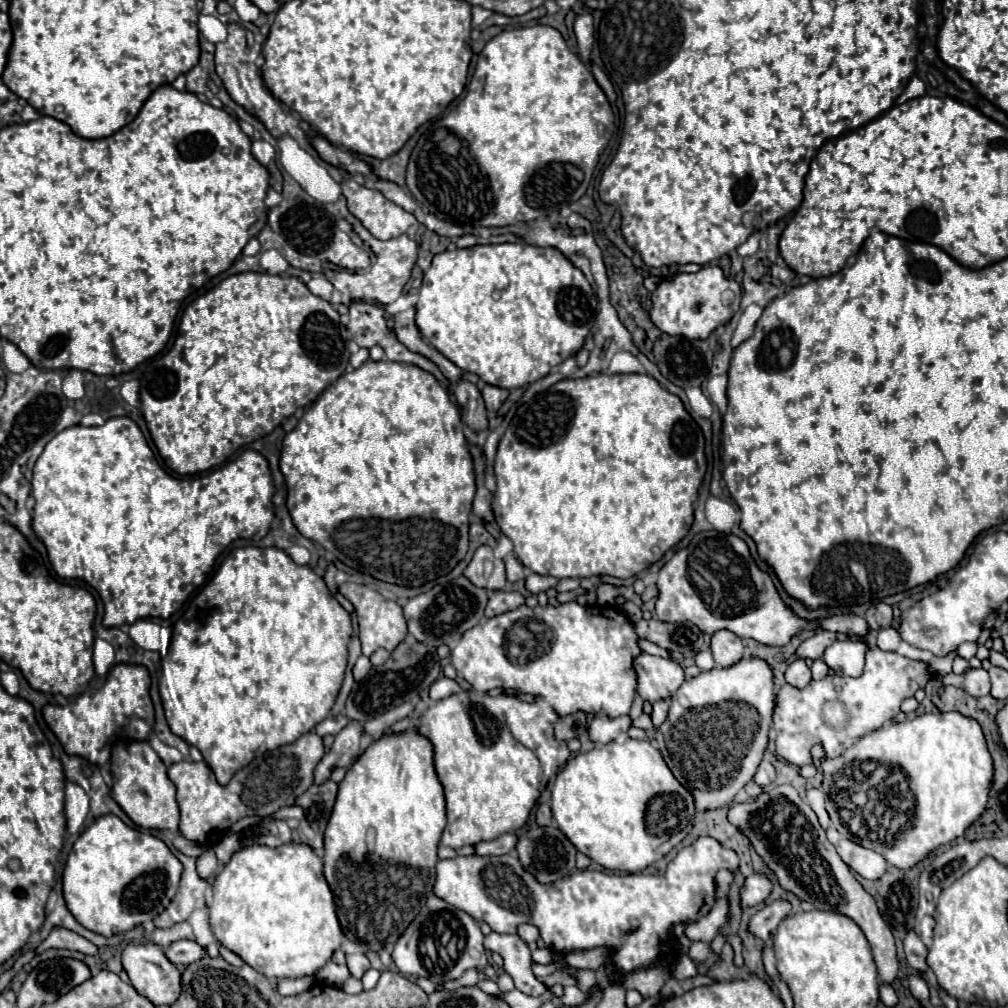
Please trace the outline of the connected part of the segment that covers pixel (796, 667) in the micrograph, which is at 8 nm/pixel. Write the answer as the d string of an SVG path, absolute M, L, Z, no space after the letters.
M795 660L785 672L785 680L789 684L793 684L795 688L805 688L811 682L811 670L809 670L807 662L805 660Z

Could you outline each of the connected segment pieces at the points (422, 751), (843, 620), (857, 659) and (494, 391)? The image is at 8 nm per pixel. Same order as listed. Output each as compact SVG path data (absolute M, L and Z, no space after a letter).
M409 728L405 732L385 732L381 734L381 738L373 738L369 742L369 746L365 748L365 752L359 754L359 758L355 760L355 764L347 770L343 782L339 784L339 794L329 818L329 828L325 830L325 878L329 882L329 888L333 892L333 900L335 900L335 910L339 916L339 924L345 932L345 936L361 946L365 946L367 950L383 950L389 948L397 942L397 938L405 932L405 928L411 924L411 920L417 916L417 912L421 910L421 900L431 892L433 884L435 884L435 864L437 864L437 846L441 840L441 832L445 828L445 794L441 788L441 782L437 780L437 772L435 772L435 764L433 764L433 744L427 736L421 736L421 732L417 728Z
M833 616L833 618L827 618L819 624L825 630L843 632L843 634L855 636L855 638L865 638L867 632L869 632L869 624L861 616Z
M859 640L833 642L823 654L823 662L837 676L861 676L865 666L863 664L865 652L867 652L867 644Z
M487 384L487 386L481 390L481 394L483 394L483 400L485 400L487 412L489 412L489 414L495 414L495 412L499 410L499 406L507 400L509 390L497 388L497 386L489 386L489 384Z

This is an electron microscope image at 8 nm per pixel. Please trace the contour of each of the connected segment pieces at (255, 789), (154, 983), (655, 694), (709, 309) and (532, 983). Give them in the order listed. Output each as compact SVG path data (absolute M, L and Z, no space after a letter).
M307 732L293 744L257 756L251 764L241 768L227 786L219 786L213 770L205 762L181 760L173 764L169 768L169 778L177 788L181 834L199 846L211 848L237 820L245 816L273 816L283 804L295 804L295 800L313 784L313 770L323 754L325 748L321 736L317 736L315 732Z
M129 944L123 950L123 968L129 974L131 986L141 996L145 996L153 1006L161 1006L161 1004L171 1006L181 994L181 976L177 968L165 958L163 950L159 950L155 944Z
M641 654L635 660L635 670L639 696L651 704L671 698L685 680L683 668L677 662L651 654Z
M703 266L695 274L677 272L663 278L657 290L651 294L651 320L661 332L671 336L685 336L689 340L705 340L709 334L731 320L741 304L741 286L735 280L725 278L719 266Z
M491 932L485 936L485 948L491 952L501 954L505 960L505 972L513 978L515 988L529 996L541 996L547 988L541 984L533 972L531 972L531 950L525 940L521 940L517 934L499 934Z

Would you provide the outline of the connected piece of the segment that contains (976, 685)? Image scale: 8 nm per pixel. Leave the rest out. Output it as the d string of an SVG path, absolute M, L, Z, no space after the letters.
M969 668L965 674L965 690L971 696L987 696L991 690L991 680L987 670L983 668Z

